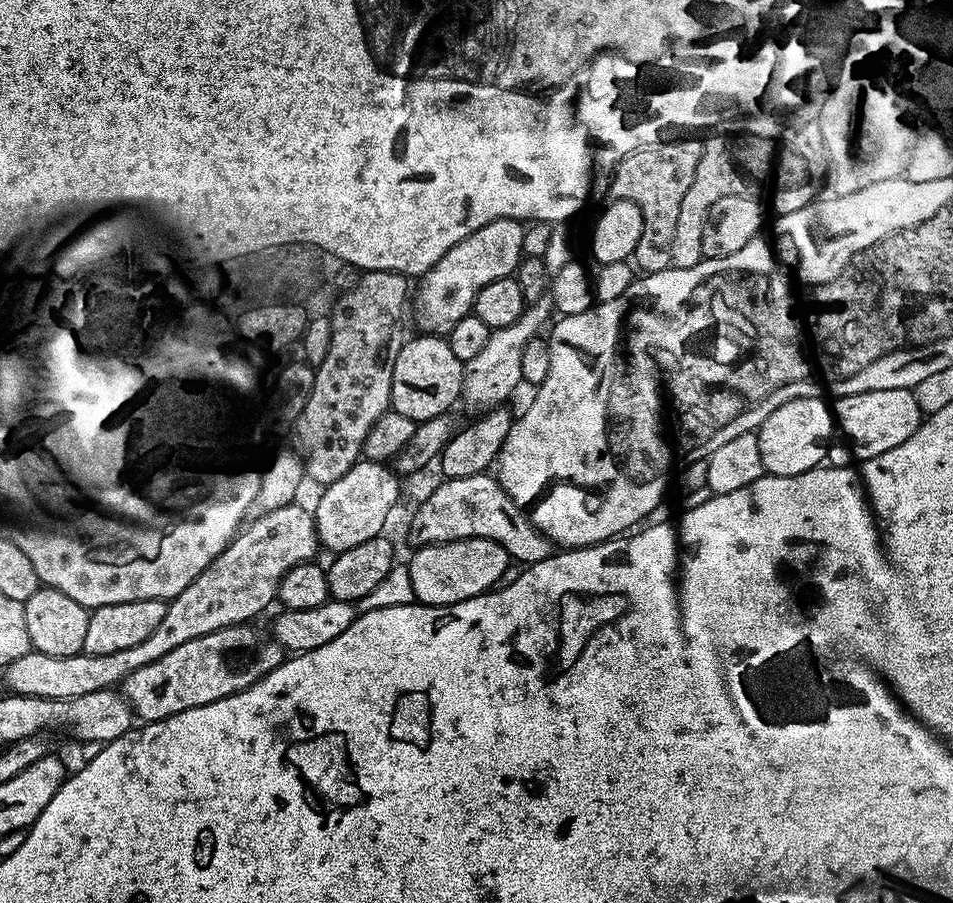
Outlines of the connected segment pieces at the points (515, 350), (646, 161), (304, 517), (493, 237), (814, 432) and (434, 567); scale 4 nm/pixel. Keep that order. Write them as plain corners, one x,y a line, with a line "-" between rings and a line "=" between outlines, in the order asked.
541,302
538,304
528,304
527,307
525,307
524,313
521,314
521,316
518,318
518,322
514,322
510,326
502,326
501,328
493,328
492,333
490,334
490,338
486,342
486,347
483,348
482,351
479,352
479,354
474,357
470,358
469,360
464,361
464,391
462,393
462,404
465,404
466,407
469,408
470,411
472,411
472,414
483,414
485,412
489,412
492,408
499,408
501,405
503,405
505,402
508,402
508,399
512,396
512,391
515,390
516,387
521,387
522,384
522,348
527,345
528,342
534,339
534,337
537,335
536,332
540,328
540,323
543,322
544,319
547,318
548,315
553,315
554,309
551,305
551,303
548,302
=
688,134
683,138
668,138
663,142
648,144
645,148
624,156
611,173
613,176
612,185
608,188
609,197
612,200
629,200
634,202
634,206
638,206
638,210
642,210
644,229
642,238
638,238
634,257
635,267
641,273
661,272
672,267
670,249
682,198
694,183
694,174
698,171
698,162
704,150
704,140
695,140
696,138
695,135
=
300,502
260,516
248,529
245,527
222,554
213,558
210,566
206,566
206,570
202,570
202,574
198,574
182,594
167,601
166,618
162,618
158,630
154,630
146,642
138,642
138,646
132,646
130,650
97,656
81,654
54,658
35,650
27,652
3,668
4,684
8,687
5,689
14,696
82,698
82,694
94,694
94,690
115,689
123,685
134,670
158,662
162,654
178,650
178,646
190,642
190,638
202,638
223,628
252,622
271,600
277,599
280,579
294,566
311,561
318,549
313,513
309,509
307,512
=
498,218
494,222
486,222
482,230
474,230
474,234
462,238
462,242
450,246
450,250
446,250
446,254
442,254
442,258
438,258
438,262
434,262
434,266
430,266
430,270
419,277
417,284
420,285
417,288
415,285
414,299
410,304
411,323
413,320
420,327
417,329
421,333
447,337
448,332
454,330
454,326
458,326
458,322
462,322
462,318
466,318
473,311
474,301
478,298
479,292
490,286
490,282
498,282
498,278
506,278
515,273
524,256
522,250
524,229
525,225
519,220
=
796,396
778,406
760,424
756,437
762,450
762,464
769,476
793,476
821,467
828,452
828,439
834,432
834,412
818,396
=
486,538
451,540
445,544
417,547
412,561
406,564
416,600
422,604
457,604
495,589
498,578
506,571
510,557
498,542

